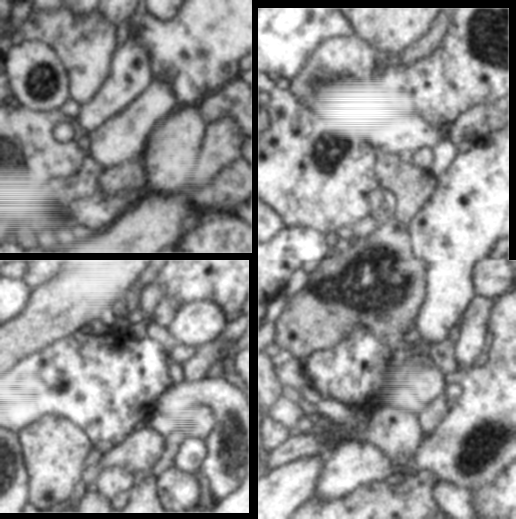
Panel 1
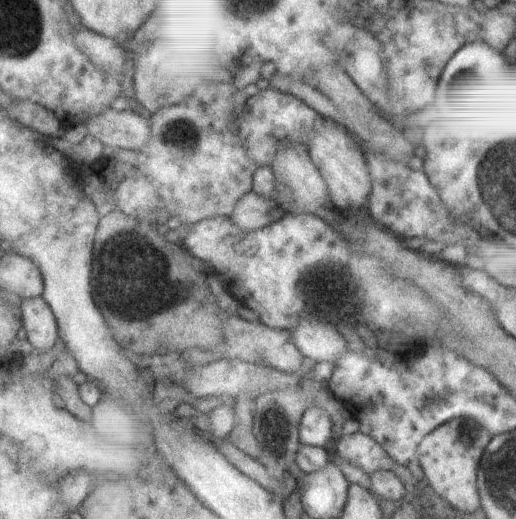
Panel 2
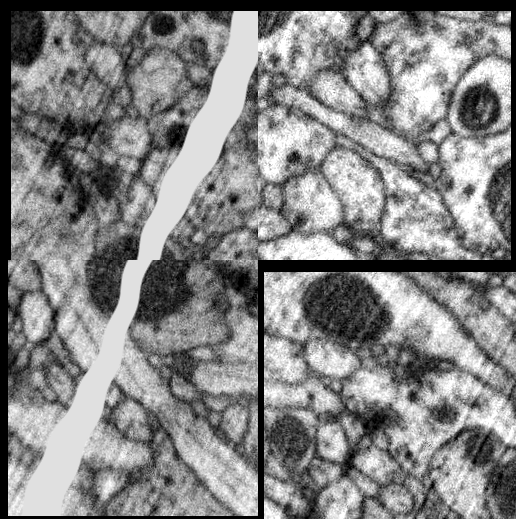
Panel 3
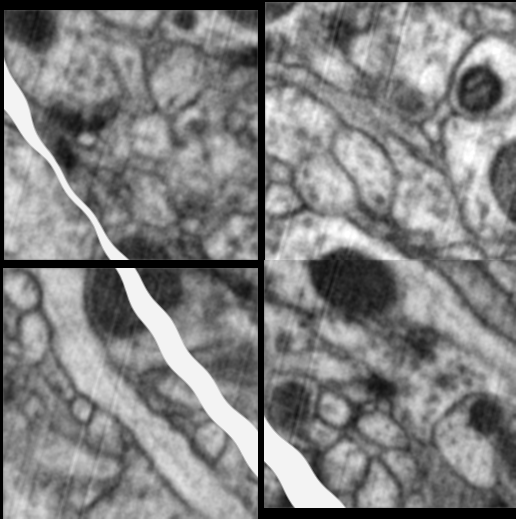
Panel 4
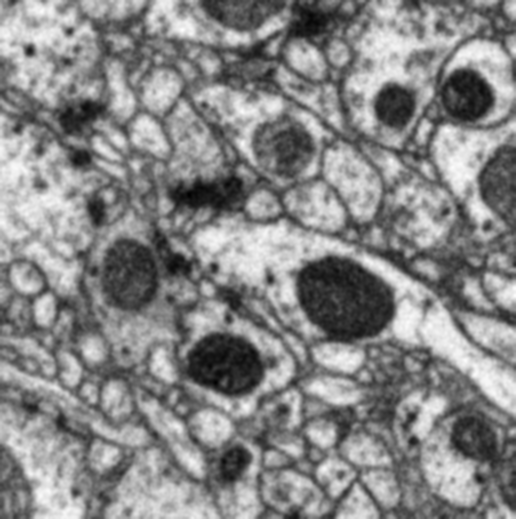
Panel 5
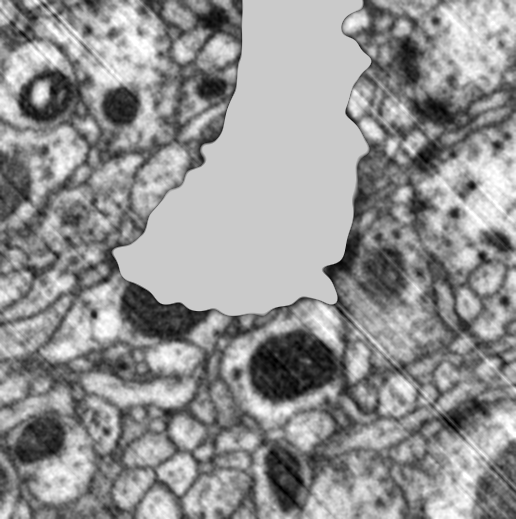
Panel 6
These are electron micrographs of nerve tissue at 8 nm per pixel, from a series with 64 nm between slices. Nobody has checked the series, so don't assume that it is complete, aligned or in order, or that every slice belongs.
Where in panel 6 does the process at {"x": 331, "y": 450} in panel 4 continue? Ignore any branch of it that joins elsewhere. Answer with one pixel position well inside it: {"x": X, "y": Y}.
{"x": 178, "y": 474}

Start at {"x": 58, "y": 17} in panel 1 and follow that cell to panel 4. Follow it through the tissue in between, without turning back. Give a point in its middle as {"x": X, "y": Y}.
{"x": 421, "y": 30}

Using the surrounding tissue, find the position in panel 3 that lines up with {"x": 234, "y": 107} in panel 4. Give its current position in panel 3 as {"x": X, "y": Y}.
{"x": 246, "y": 122}

